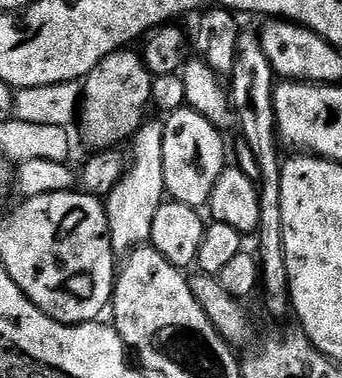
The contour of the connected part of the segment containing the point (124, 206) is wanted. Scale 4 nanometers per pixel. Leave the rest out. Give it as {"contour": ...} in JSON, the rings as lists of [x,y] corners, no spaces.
{"contour":[[[147,120],[132,138],[134,154],[128,157],[126,173],[118,180],[114,190],[104,198],[110,242],[115,254],[126,255],[131,249],[143,248],[152,235],[156,211],[167,200],[164,183],[164,131],[163,122]]]}

